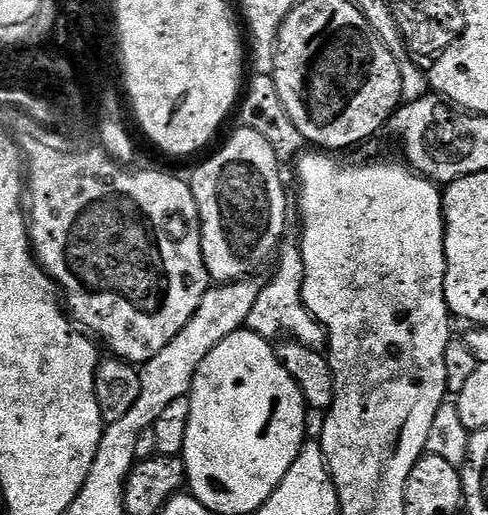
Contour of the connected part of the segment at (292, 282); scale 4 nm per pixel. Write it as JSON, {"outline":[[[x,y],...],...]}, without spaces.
{"outline":[[[288,239],[281,244],[274,261],[275,265],[276,274],[273,275],[272,282],[261,288],[258,299],[254,299],[254,307],[250,307],[247,329],[259,337],[265,337],[269,343],[275,342],[275,337],[283,338],[287,335],[291,340],[300,341],[306,347],[323,350],[328,343],[328,333],[315,315],[304,306],[304,264],[302,251],[295,240]]]}

